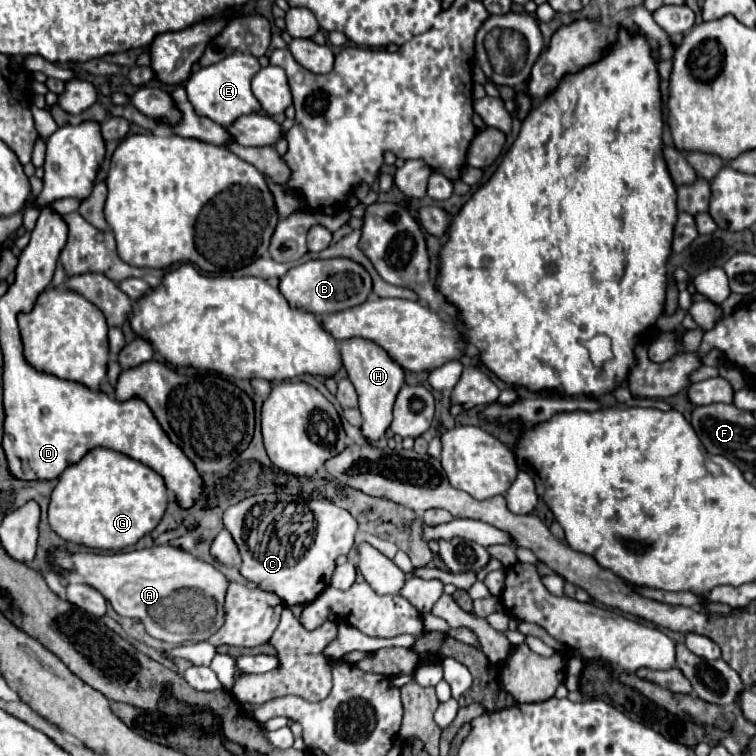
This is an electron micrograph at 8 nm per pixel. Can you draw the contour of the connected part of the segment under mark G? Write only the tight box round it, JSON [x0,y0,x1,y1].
[48,447,168,551]

